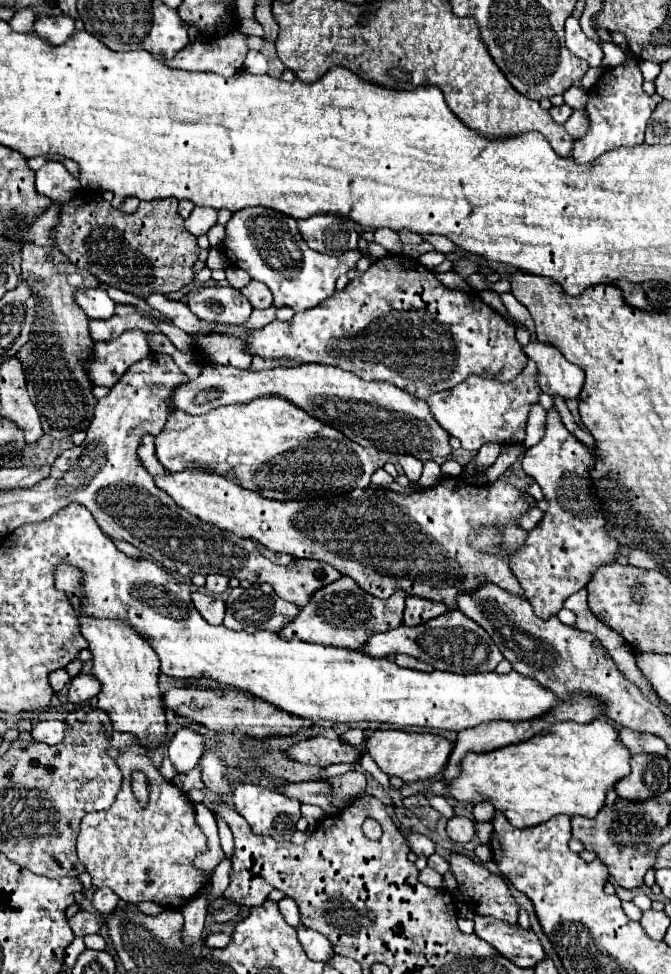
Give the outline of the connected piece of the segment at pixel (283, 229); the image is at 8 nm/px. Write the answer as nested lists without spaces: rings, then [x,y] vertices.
[[[245,208],[233,214],[227,222],[227,236],[223,252],[229,262],[269,286],[273,294],[273,308],[289,306],[295,312],[309,310],[321,304],[335,292],[335,280],[347,274],[361,258],[359,250],[343,252],[339,258],[311,250],[299,234],[297,220],[269,208]]]

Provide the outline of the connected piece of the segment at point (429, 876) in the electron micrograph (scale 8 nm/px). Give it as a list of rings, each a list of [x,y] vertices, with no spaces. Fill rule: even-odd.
[[[431,868],[421,870],[421,872],[419,872],[419,880],[421,880],[423,884],[427,884],[427,886],[433,886],[433,888],[441,888],[441,884],[443,884],[443,878],[441,878],[435,870],[431,870]]]

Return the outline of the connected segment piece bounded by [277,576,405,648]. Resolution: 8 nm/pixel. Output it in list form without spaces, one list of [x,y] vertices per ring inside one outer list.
[[[341,576],[339,580],[319,588],[307,606],[299,610],[299,614],[277,632],[283,640],[299,638],[311,644],[329,644],[339,648],[357,648],[363,646],[371,634],[385,632],[403,624],[403,608],[405,608],[405,594],[397,590],[391,598],[373,598],[367,594],[353,578]]]

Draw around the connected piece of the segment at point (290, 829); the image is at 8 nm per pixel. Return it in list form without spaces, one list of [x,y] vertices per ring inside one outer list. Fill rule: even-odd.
[[[237,784],[233,790],[233,804],[235,804],[235,810],[249,822],[255,834],[267,834],[275,840],[291,840],[295,832],[295,824],[301,818],[297,800],[291,800],[289,796],[277,790],[263,788],[257,784]]]

